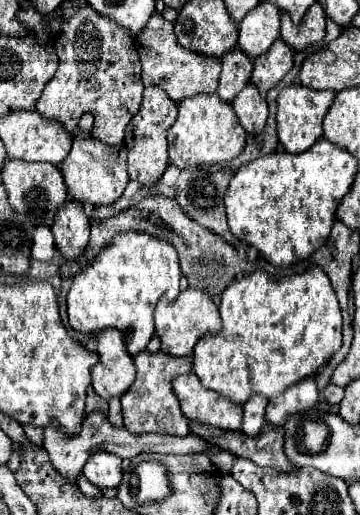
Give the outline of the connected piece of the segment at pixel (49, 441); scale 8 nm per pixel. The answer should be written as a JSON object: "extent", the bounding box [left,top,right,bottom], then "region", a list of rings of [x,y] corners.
{"extent":[44,413,234,483],"region":[[[90,413],[84,423],[82,423],[82,431],[80,435],[72,435],[72,437],[64,437],[60,435],[58,431],[58,425],[48,425],[44,429],[44,449],[48,451],[50,455],[50,461],[52,465],[56,467],[56,471],[60,471],[64,477],[68,477],[70,483],[76,483],[78,475],[82,473],[84,469],[84,463],[88,461],[88,455],[92,455],[92,451],[108,451],[108,453],[114,453],[122,459],[132,459],[136,457],[138,453],[144,453],[144,451],[150,451],[150,453],[156,453],[156,455],[166,455],[166,453],[176,453],[176,455],[184,455],[184,453],[204,453],[210,457],[210,461],[222,471],[222,473],[230,473],[232,469],[232,459],[234,455],[228,453],[228,451],[222,451],[218,449],[216,445],[210,445],[206,443],[204,439],[200,439],[198,435],[186,435],[186,437],[172,437],[172,435],[154,435],[154,433],[148,433],[148,435],[132,435],[128,433],[124,427],[122,429],[116,429],[110,425],[110,421],[102,415],[102,413]]]}

